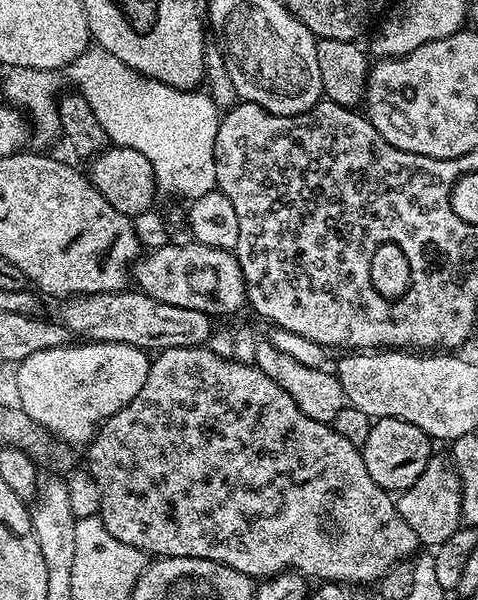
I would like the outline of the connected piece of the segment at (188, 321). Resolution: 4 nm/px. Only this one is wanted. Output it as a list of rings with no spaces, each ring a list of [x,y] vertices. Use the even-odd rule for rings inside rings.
[[[138,289],[69,296],[61,303],[56,317],[69,334],[91,342],[126,343],[147,351],[205,346],[214,323],[201,310],[166,305]]]

